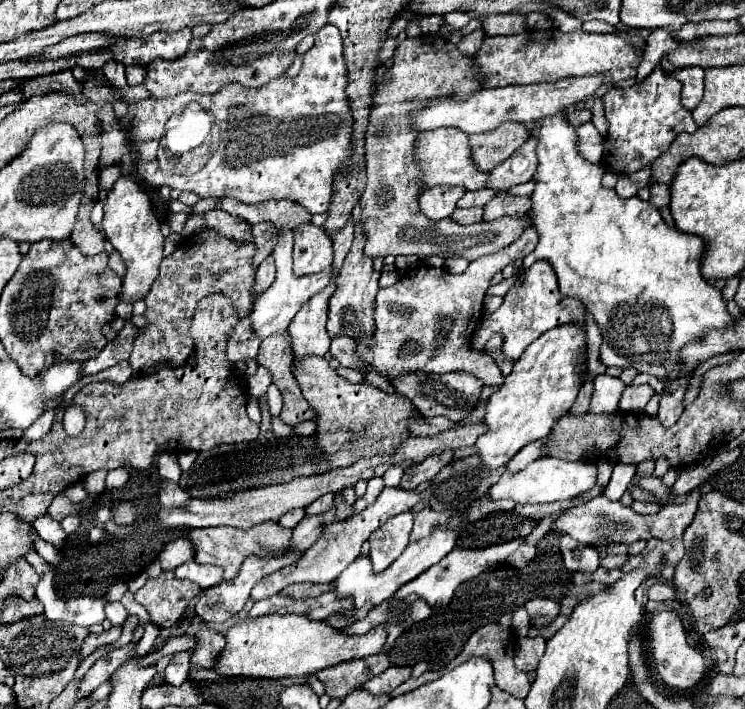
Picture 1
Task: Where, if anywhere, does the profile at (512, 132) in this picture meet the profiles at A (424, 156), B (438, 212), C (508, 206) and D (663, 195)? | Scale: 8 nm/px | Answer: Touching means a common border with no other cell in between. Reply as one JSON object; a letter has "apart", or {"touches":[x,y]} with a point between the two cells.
{"A":{"touches":[473,158]},"B":"apart","C":"apart","D":"apart"}

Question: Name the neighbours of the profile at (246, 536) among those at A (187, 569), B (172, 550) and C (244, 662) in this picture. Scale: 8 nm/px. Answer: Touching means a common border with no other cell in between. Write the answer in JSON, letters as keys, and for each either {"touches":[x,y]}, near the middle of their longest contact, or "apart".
{"A":{"touches":[213,565]},"B":{"touches":[191,543]},"C":"apart"}

